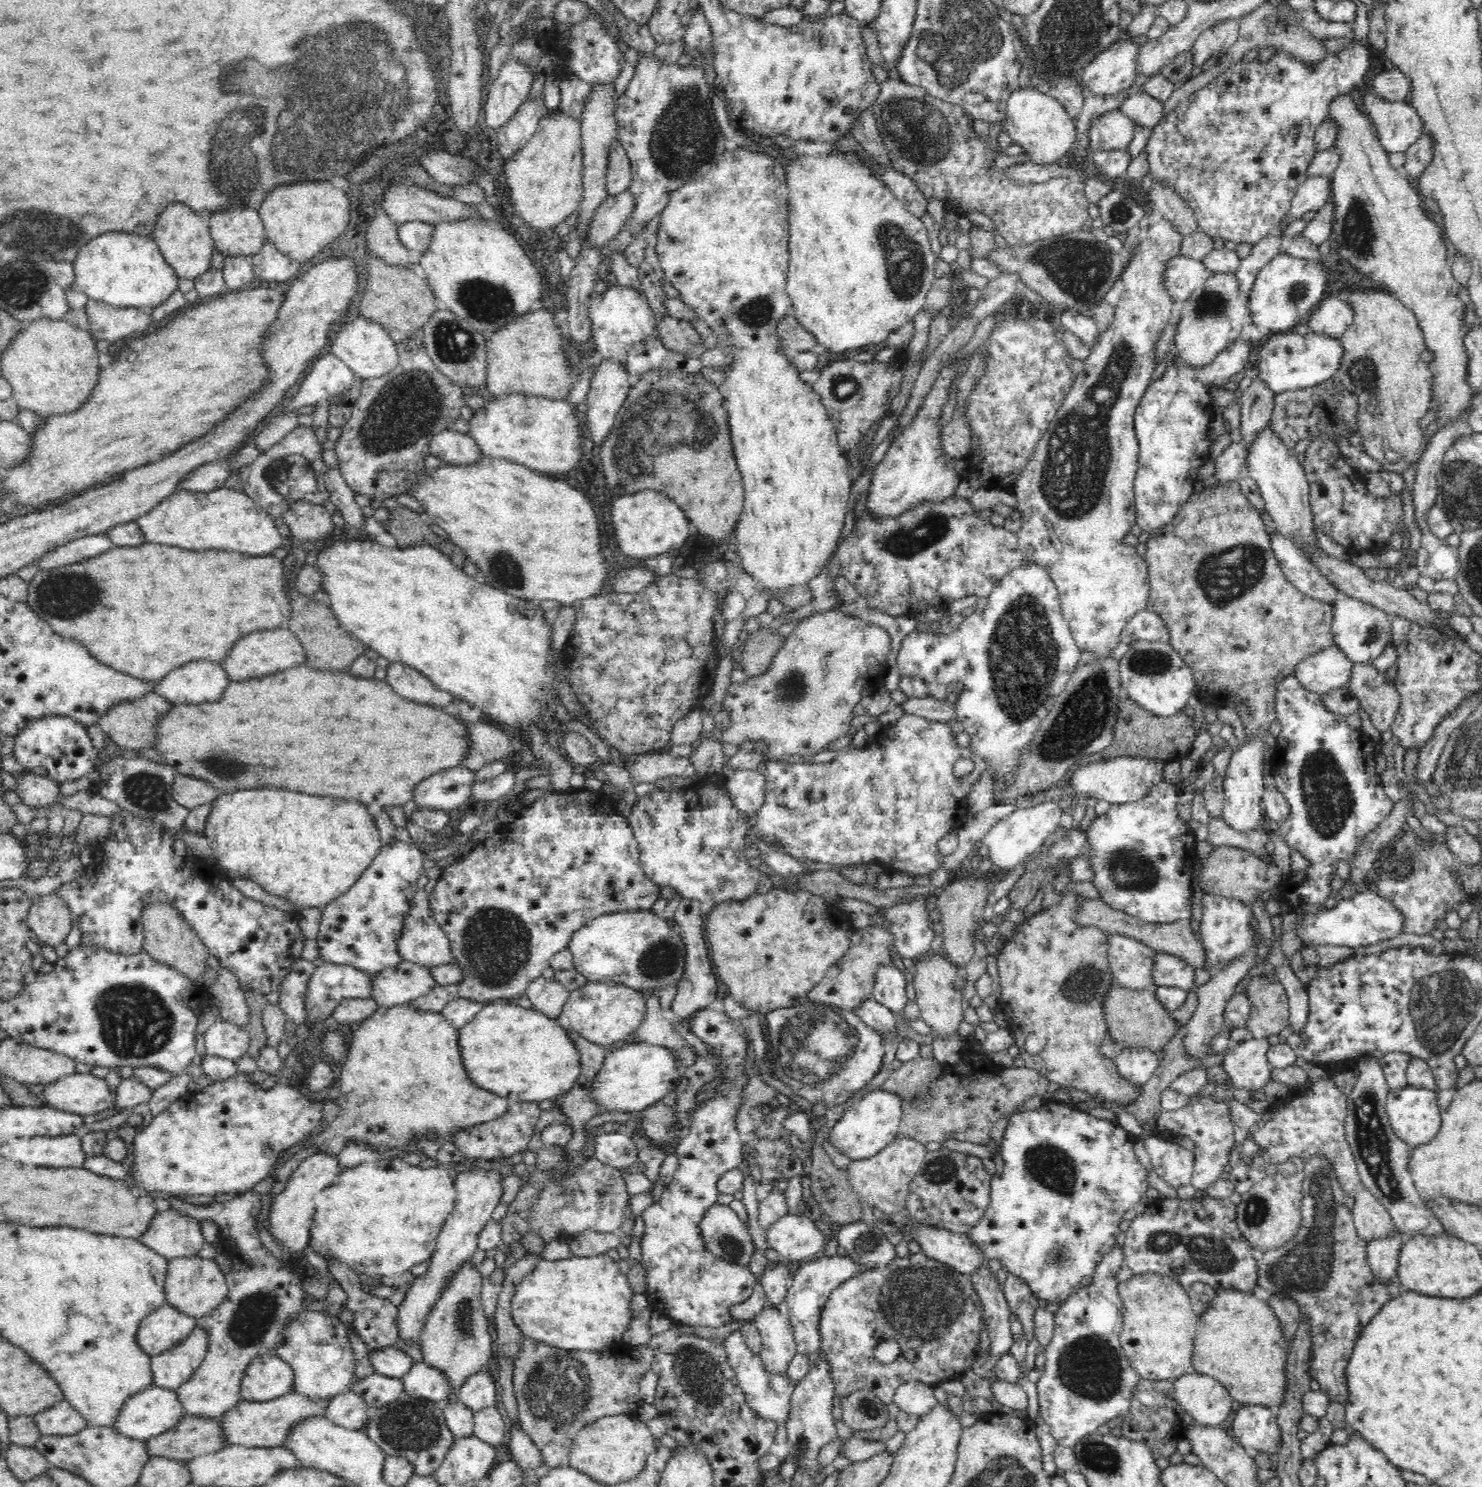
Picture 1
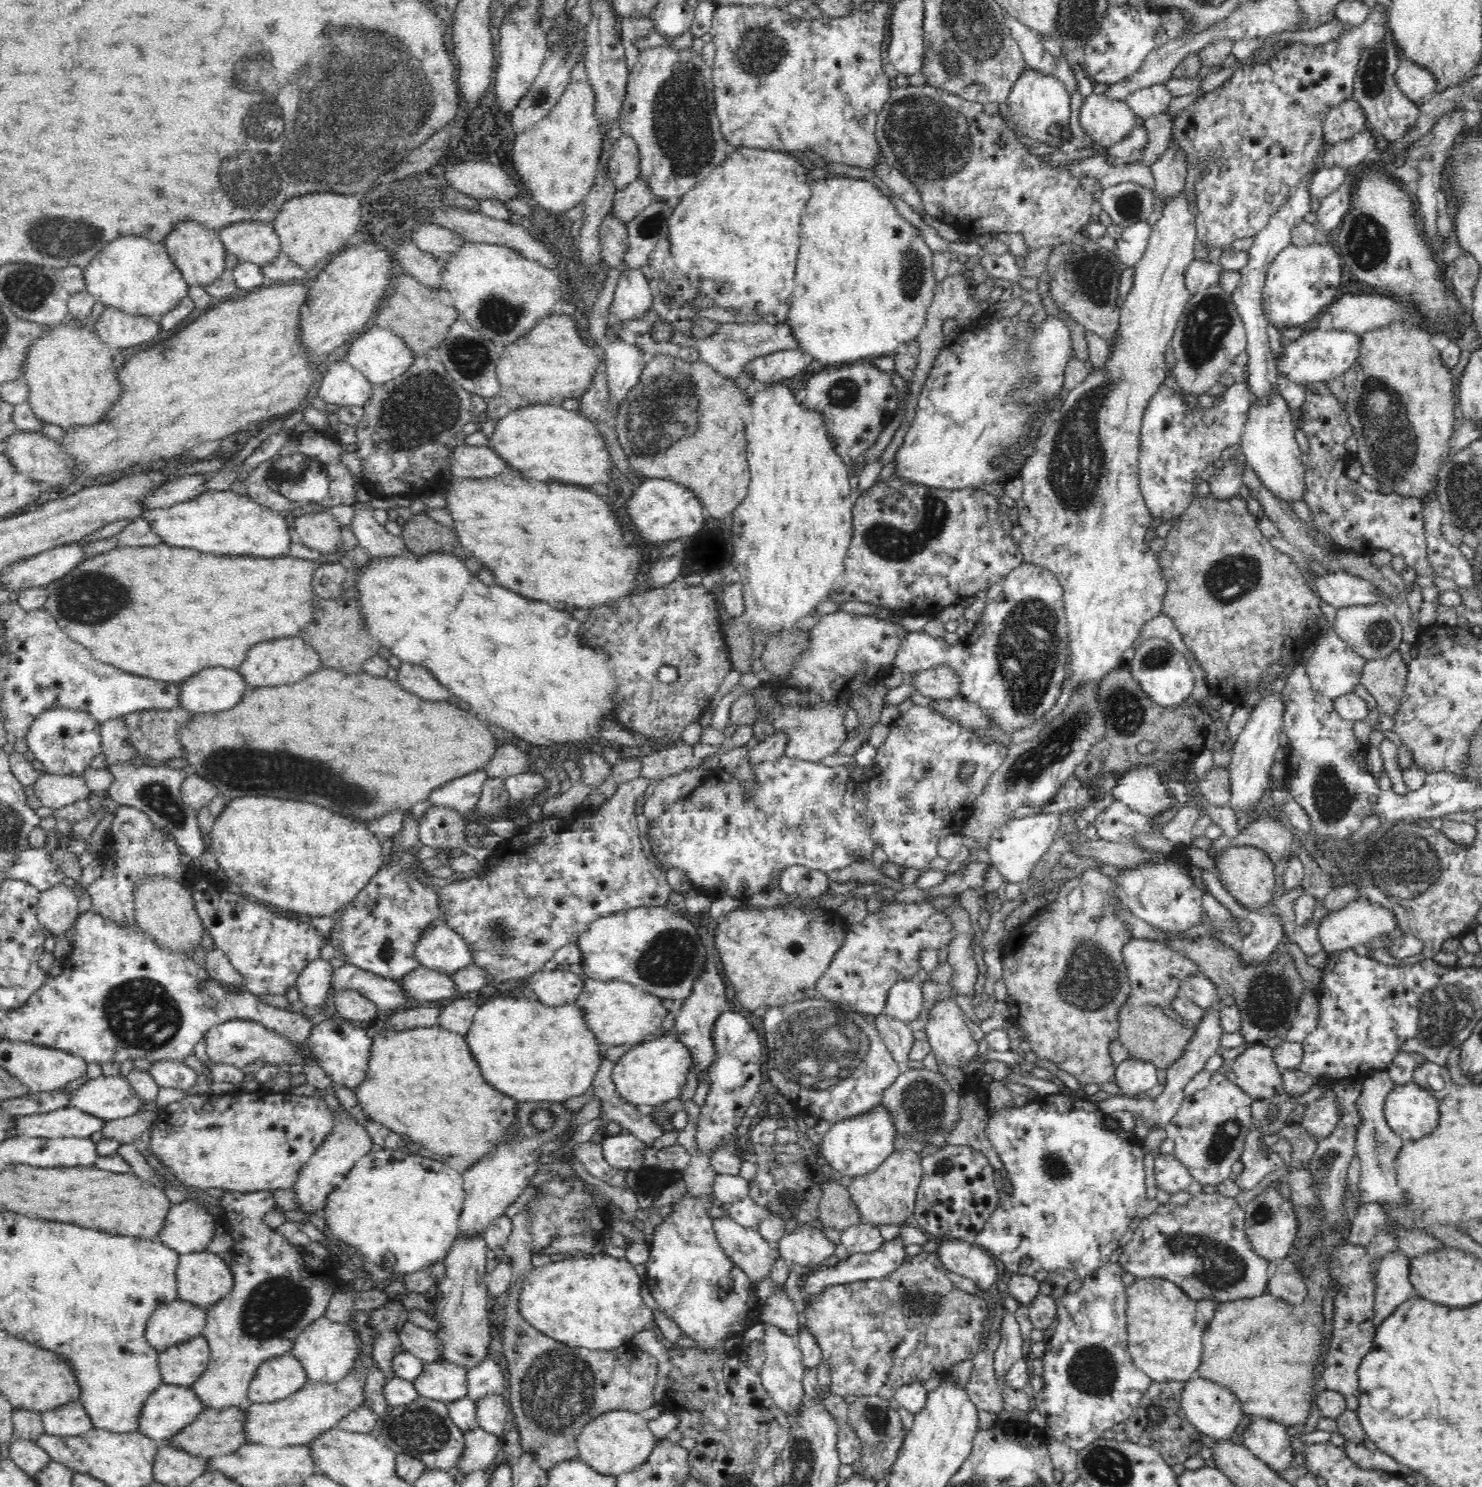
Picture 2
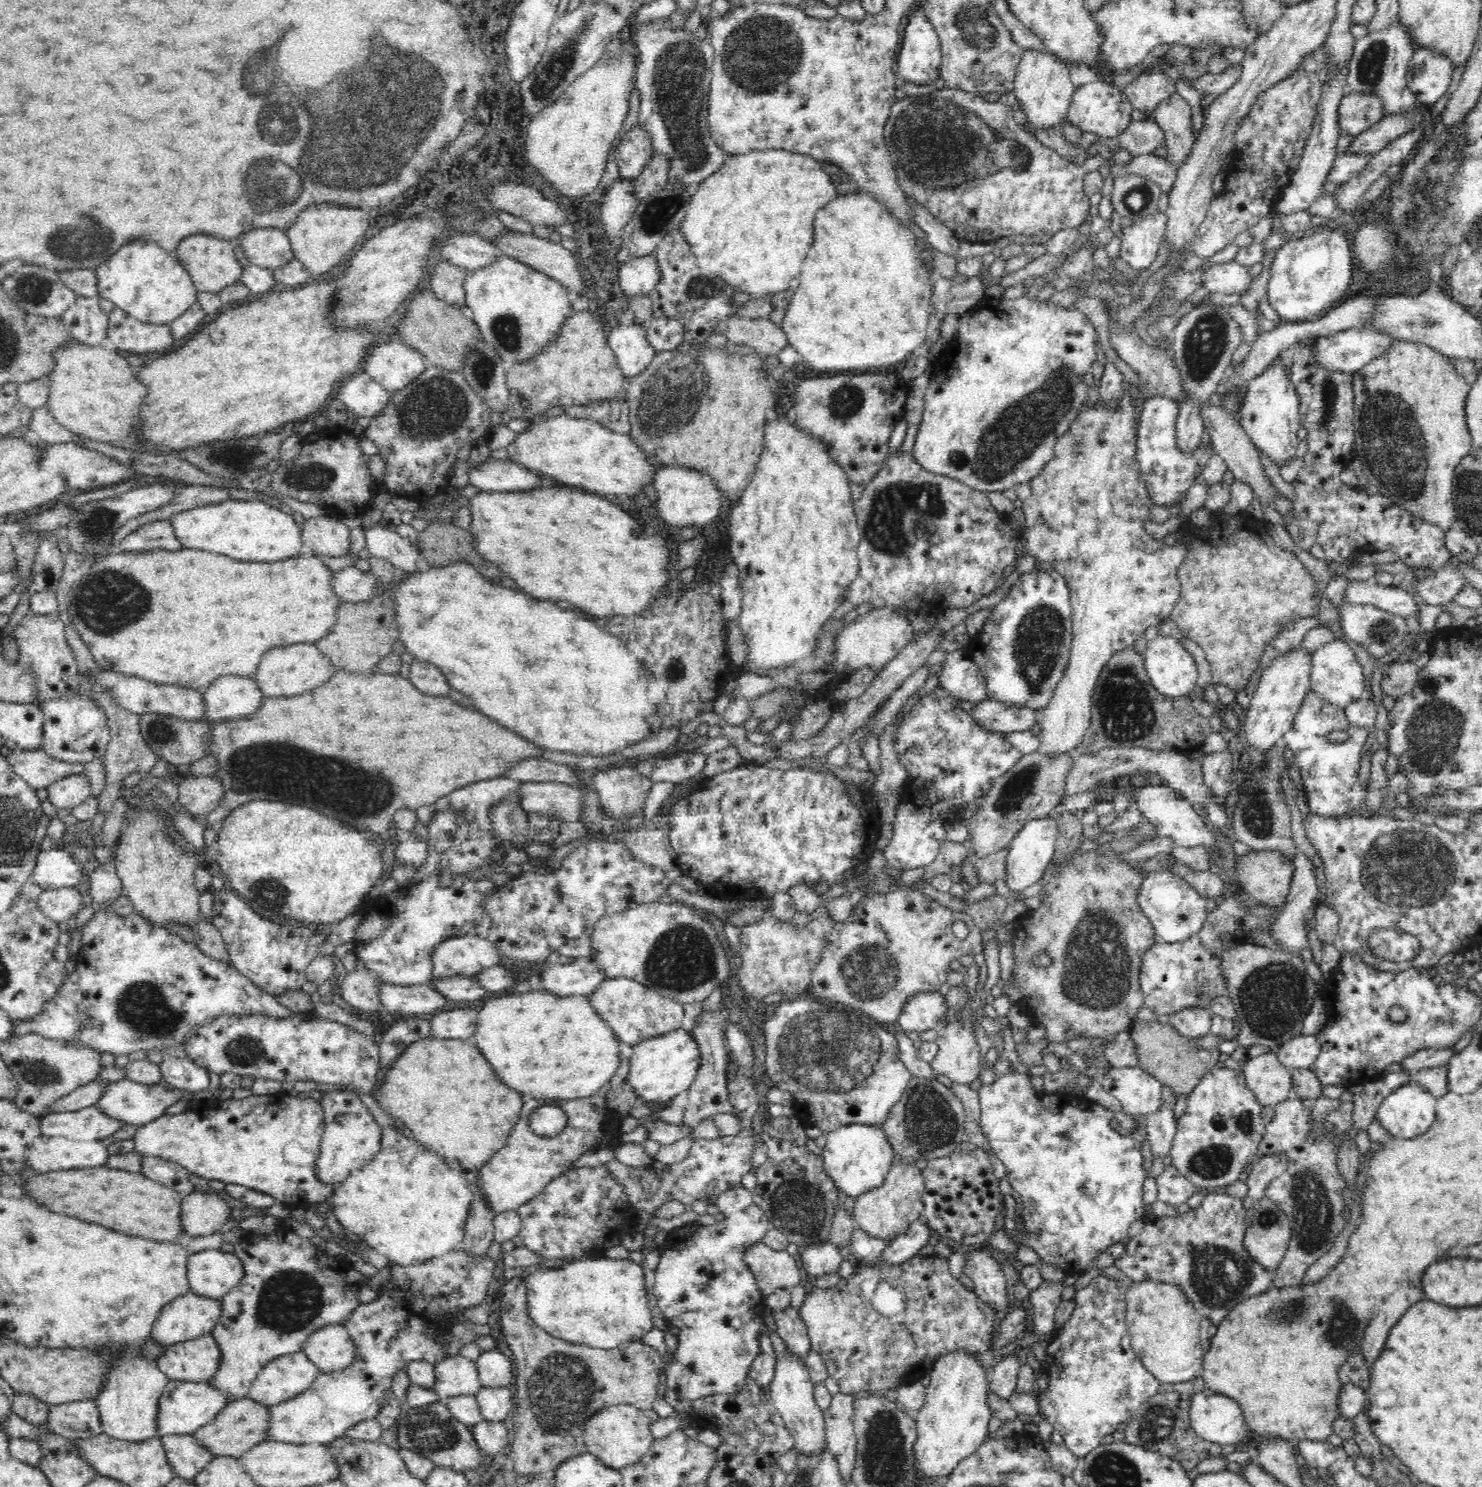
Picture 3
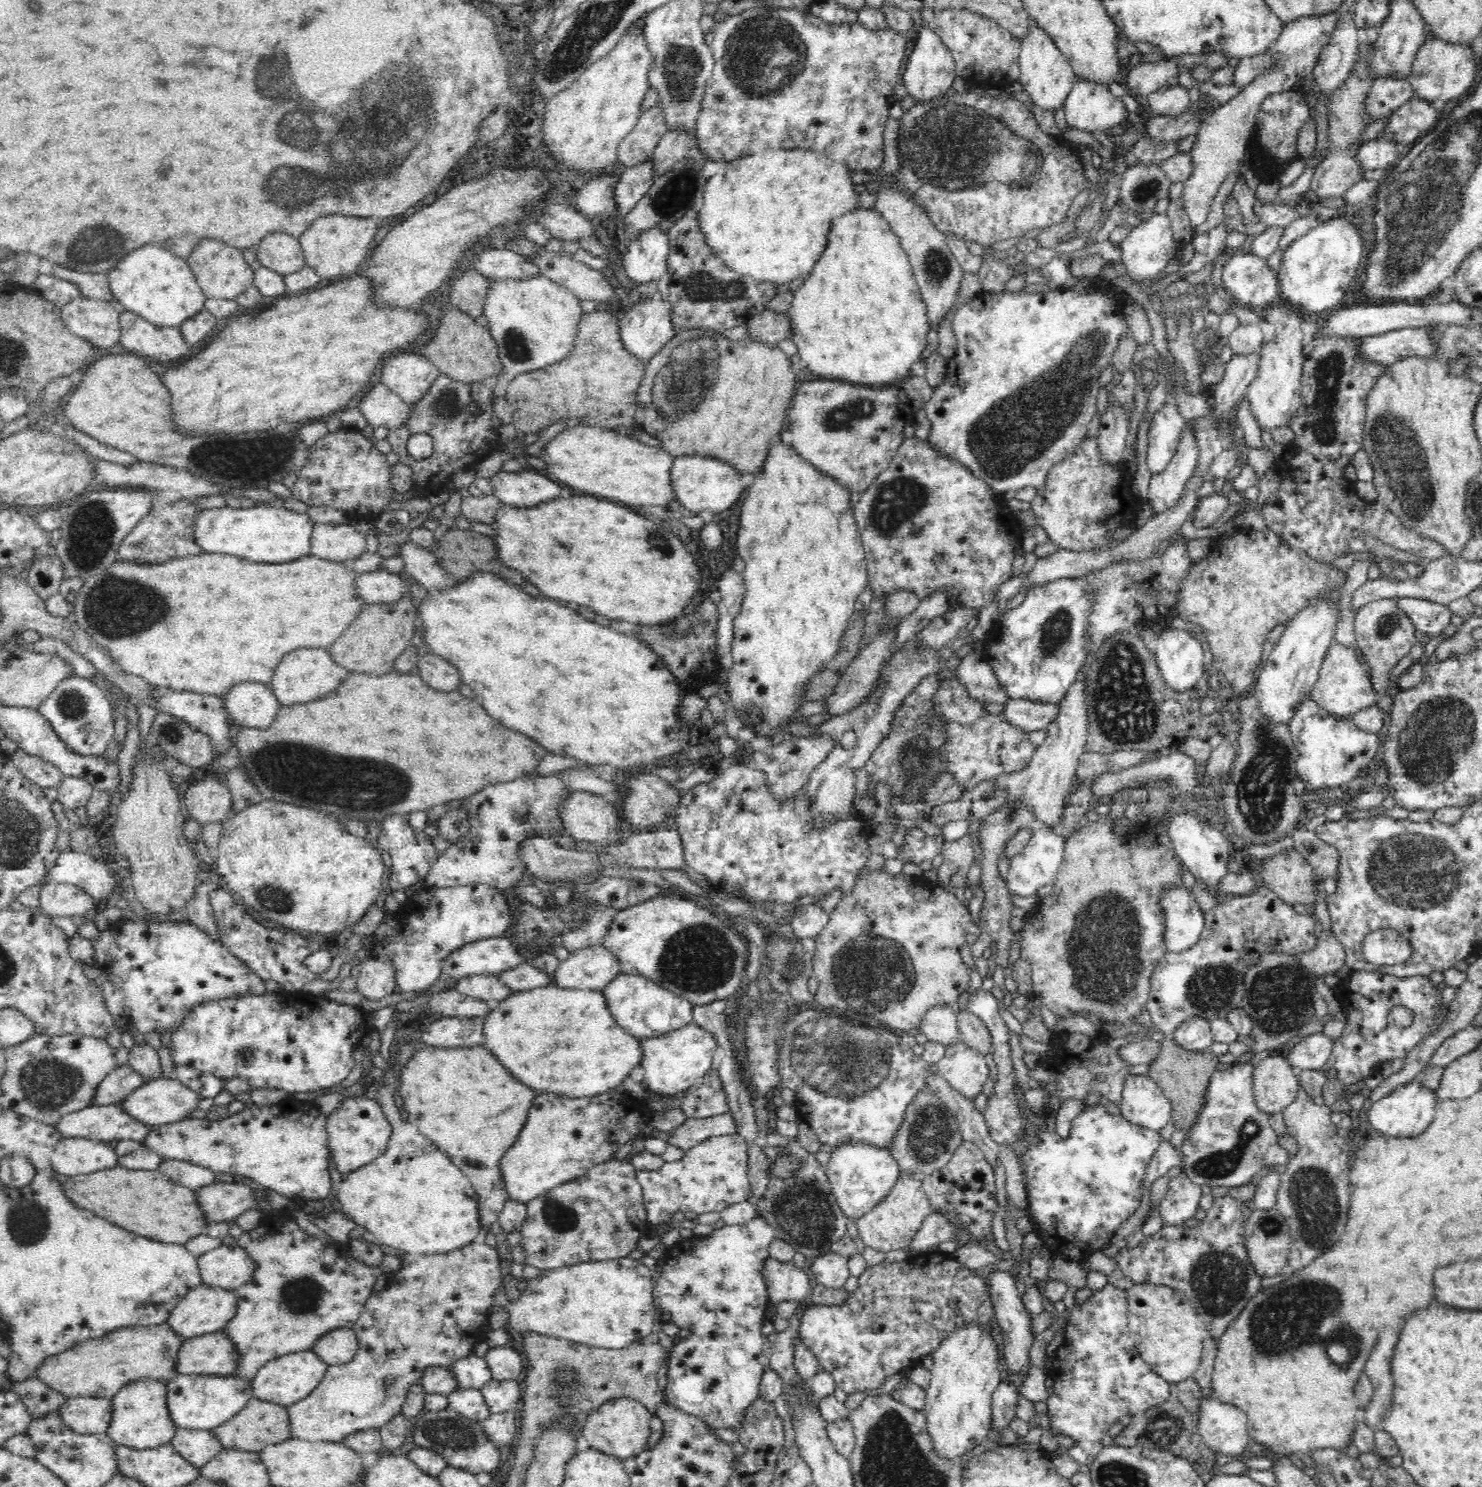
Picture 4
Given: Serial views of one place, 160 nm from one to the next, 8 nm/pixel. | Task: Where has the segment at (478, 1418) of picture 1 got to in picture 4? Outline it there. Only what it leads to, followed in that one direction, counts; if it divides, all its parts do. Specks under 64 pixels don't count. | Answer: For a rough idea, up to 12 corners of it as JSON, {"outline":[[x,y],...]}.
{"outline":[[492,1379],[481,1388],[492,1413],[522,1398],[516,1379]]}

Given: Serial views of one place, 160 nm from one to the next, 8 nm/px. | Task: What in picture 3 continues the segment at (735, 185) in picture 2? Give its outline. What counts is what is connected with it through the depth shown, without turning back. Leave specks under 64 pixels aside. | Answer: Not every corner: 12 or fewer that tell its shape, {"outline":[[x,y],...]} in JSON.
{"outline":[[732,155],[679,228],[740,292],[794,292],[816,214],[812,155]]}

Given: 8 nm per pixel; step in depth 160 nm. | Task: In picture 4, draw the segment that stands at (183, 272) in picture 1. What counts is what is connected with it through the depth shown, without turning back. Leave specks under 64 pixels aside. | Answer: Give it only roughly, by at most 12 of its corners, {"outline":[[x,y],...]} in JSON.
{"outline":[[202,242],[187,261],[207,299],[234,300],[256,271],[242,250]]}

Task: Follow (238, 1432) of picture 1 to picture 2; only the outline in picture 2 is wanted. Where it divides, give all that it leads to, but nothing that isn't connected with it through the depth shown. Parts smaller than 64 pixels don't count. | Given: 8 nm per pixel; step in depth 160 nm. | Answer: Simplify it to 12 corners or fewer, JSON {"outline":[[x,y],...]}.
{"outline":[[352,1315],[357,1357],[338,1382],[246,1407],[246,1442],[310,1445],[366,1402],[380,1331]]}

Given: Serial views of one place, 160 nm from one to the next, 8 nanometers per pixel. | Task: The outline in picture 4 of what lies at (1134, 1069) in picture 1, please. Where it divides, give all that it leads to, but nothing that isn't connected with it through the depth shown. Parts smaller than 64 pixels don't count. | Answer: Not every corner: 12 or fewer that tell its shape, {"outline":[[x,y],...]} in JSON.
{"outline":[[1147,1074],[1127,1079],[1121,1115],[1160,1133],[1173,1108]]}

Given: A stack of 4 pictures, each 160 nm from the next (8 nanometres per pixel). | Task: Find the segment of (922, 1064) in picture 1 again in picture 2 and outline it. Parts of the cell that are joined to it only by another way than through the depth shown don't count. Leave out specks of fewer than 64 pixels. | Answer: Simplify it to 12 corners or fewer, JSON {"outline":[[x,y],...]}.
{"outline":[[910,1068],[881,1105],[898,1135],[947,1146],[962,1094]]}

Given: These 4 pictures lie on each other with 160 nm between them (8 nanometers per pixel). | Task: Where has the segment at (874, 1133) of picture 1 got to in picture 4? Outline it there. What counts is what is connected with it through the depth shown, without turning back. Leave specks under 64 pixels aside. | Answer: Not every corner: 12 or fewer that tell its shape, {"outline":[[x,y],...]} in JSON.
{"outline":[[834,1149],[825,1170],[843,1216],[882,1204],[901,1171],[890,1152]]}

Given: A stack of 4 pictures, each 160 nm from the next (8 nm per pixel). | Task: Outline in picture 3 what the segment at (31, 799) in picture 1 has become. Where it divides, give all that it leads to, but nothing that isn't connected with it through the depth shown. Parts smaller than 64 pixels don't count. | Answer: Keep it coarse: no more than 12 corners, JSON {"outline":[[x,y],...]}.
{"outline":[[74,773],[46,790],[55,808],[76,808],[92,794],[84,773]]}

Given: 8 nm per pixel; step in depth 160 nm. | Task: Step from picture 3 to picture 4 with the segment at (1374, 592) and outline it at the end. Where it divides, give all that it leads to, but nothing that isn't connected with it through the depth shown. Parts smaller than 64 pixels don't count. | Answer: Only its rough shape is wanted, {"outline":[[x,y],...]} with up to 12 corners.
{"outline":[[1398,598],[1416,628],[1428,638],[1446,638],[1448,605]]}

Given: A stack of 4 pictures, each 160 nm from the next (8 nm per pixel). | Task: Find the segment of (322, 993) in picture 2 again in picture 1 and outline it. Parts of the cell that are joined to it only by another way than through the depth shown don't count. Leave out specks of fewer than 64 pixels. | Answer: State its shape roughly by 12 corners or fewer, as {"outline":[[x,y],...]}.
{"outline":[[319,961],[293,962],[278,1004],[296,1027],[309,1018],[306,996]]}

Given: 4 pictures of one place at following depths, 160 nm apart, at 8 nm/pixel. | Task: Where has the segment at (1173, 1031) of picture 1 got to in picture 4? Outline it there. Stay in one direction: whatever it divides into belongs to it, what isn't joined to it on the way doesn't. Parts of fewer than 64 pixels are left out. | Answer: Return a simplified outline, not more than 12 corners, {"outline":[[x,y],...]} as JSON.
{"outline":[[1158,1034],[1148,1075],[1170,1099],[1174,1128],[1190,1136],[1208,1102],[1219,1057]]}

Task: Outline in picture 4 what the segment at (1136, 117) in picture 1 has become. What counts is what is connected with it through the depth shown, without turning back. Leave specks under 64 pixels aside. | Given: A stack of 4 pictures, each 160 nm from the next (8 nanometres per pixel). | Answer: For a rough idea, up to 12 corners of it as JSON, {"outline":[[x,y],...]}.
{"outline":[[1177,60],[1140,63],[1129,71],[1126,86],[1146,98],[1177,84]]}

